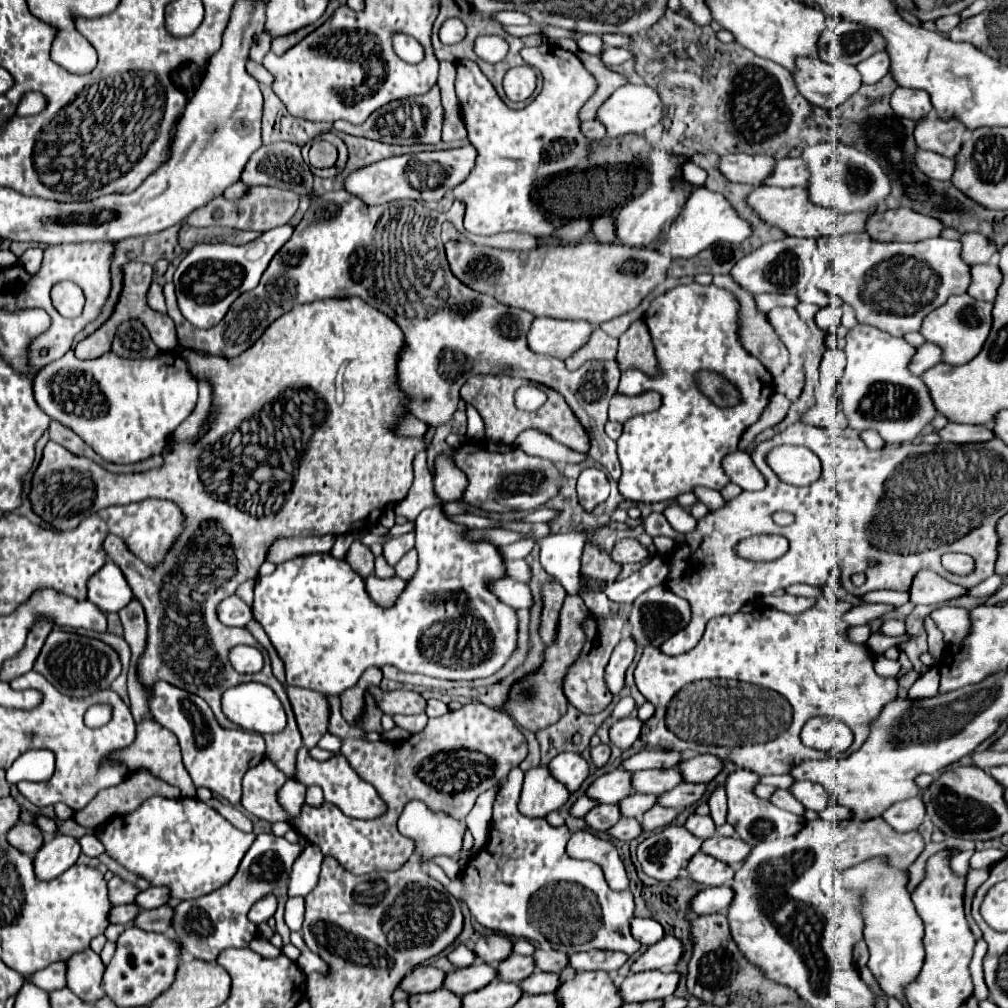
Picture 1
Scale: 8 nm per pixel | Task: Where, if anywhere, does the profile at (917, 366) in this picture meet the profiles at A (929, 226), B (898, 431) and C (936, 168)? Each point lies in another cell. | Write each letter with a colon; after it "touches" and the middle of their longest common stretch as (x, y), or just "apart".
A: apart
B: touches (909, 363)
C: apart

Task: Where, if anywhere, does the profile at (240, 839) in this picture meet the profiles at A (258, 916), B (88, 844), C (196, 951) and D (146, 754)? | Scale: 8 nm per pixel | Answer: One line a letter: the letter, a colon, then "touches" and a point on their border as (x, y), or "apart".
A: apart
B: touches (99, 839)
C: touches (228, 881)
D: touches (187, 797)

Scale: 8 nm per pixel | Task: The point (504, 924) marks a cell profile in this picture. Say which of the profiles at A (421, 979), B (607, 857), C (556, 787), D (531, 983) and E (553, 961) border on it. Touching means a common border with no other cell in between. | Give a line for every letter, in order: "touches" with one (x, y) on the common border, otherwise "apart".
A: apart
B: touches (596, 864)
C: touches (518, 802)
D: apart
E: touches (560, 951)

